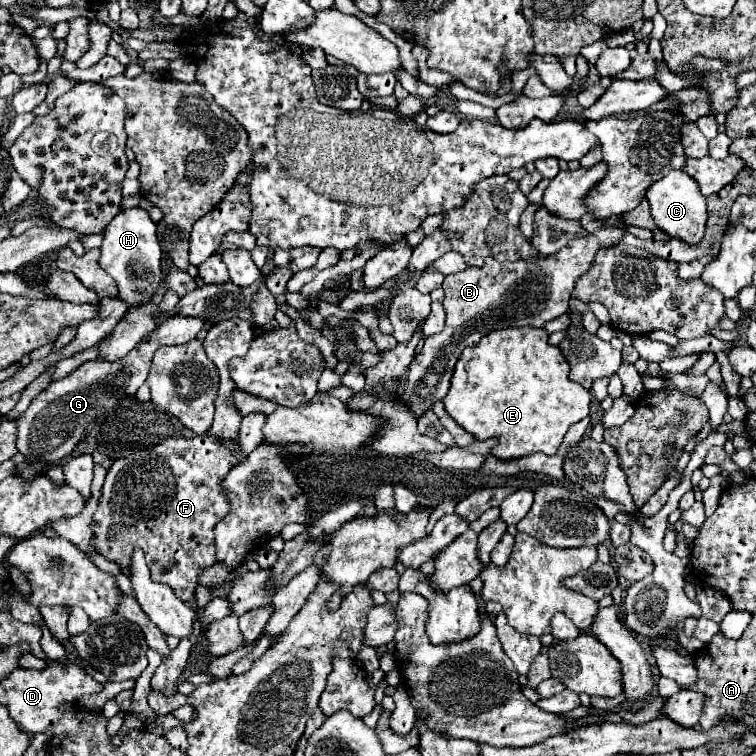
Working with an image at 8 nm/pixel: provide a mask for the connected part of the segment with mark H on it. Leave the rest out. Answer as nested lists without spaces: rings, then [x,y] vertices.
[[[142,208],[122,210],[104,230],[100,266],[114,278],[118,284],[118,294],[128,306],[136,306],[138,302],[146,302],[150,294],[154,294],[154,286],[162,280],[160,258],[162,248],[158,242],[158,224],[148,216]]]

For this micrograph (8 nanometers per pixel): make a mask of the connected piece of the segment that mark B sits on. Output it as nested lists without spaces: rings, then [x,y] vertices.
[[[602,228],[588,234],[586,238],[572,240],[564,250],[552,254],[550,258],[540,258],[536,262],[498,262],[486,258],[484,266],[470,266],[464,272],[448,274],[442,290],[446,294],[446,326],[440,334],[428,336],[422,352],[416,354],[406,374],[396,380],[396,392],[390,392],[384,384],[378,384],[374,392],[356,392],[346,400],[350,410],[368,410],[378,400],[388,404],[402,404],[414,418],[420,418],[424,412],[432,410],[434,402],[442,400],[450,386],[450,376],[466,346],[476,344],[482,336],[492,330],[512,328],[512,326],[536,326],[542,328],[548,320],[554,320],[568,312],[568,300],[574,290],[576,278],[590,268],[594,254],[600,248],[616,244],[624,236],[622,228]]]

